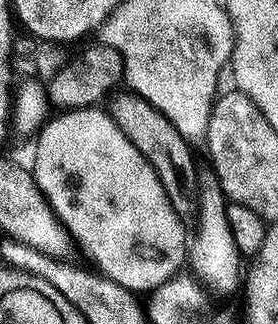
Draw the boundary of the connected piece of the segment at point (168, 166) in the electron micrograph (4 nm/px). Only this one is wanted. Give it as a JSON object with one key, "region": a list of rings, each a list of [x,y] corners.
{"region":[[[133,91],[120,92],[115,92],[109,98],[111,99],[110,105],[108,104],[110,118],[116,123],[116,127],[120,127],[120,131],[124,131],[124,135],[128,135],[132,147],[136,147],[136,151],[140,151],[140,155],[148,159],[174,210],[179,215],[193,214],[198,208],[197,192],[200,183],[198,174],[196,175],[194,171],[191,142],[187,141],[184,135],[180,135],[180,131],[176,131],[176,127],[172,127],[168,118],[160,111],[156,111],[152,103],[148,103],[148,99],[144,99],[139,93]]]}

